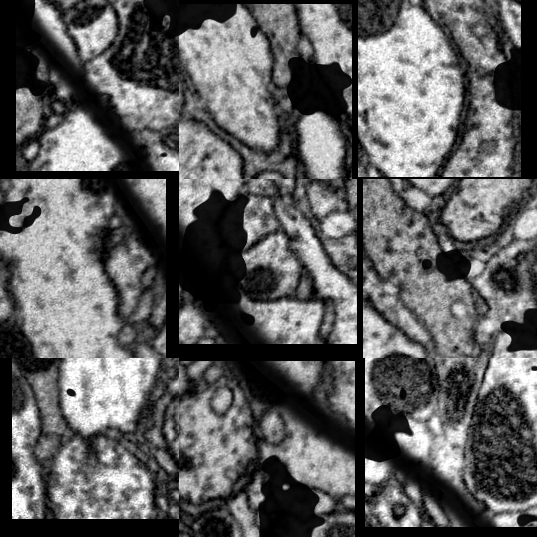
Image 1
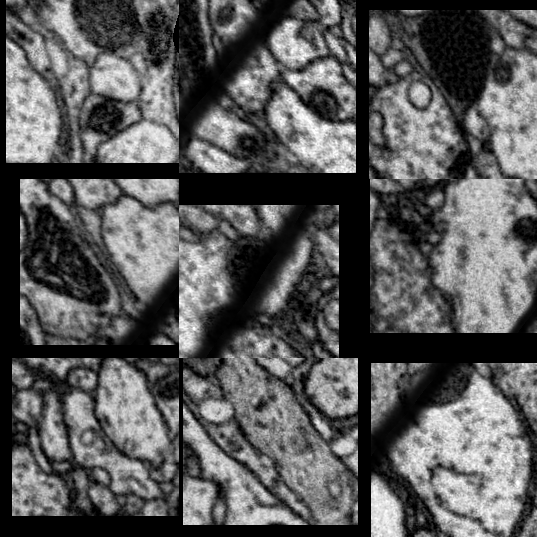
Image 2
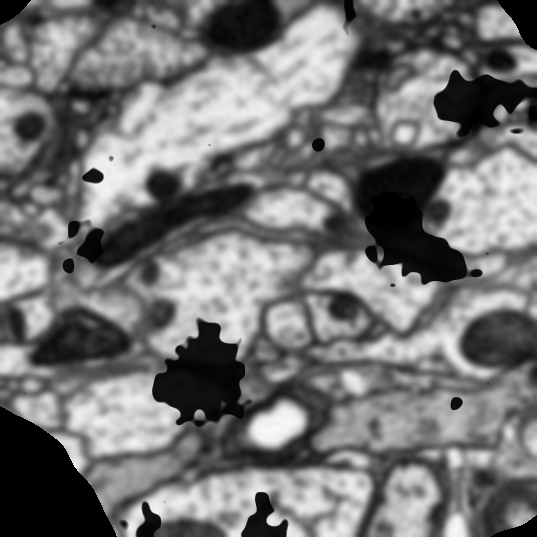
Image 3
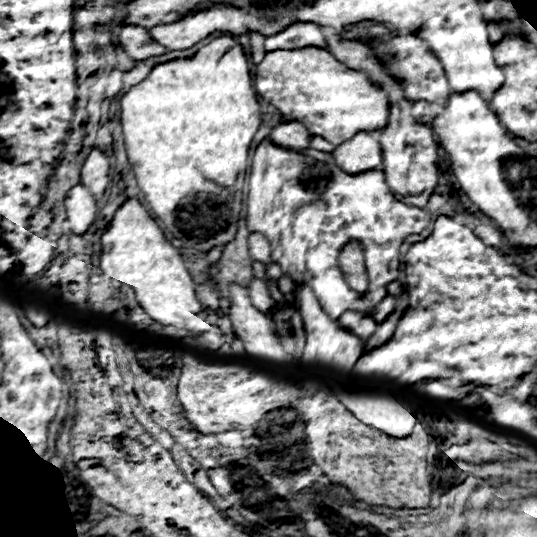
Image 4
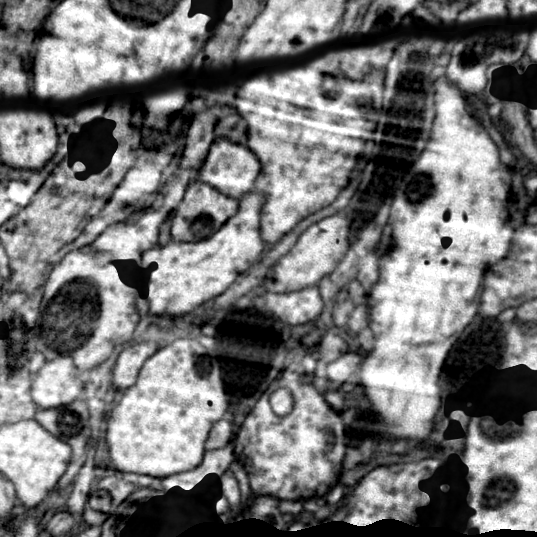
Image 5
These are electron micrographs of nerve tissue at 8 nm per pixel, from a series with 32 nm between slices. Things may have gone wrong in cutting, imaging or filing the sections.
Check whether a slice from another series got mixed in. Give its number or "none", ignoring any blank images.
4

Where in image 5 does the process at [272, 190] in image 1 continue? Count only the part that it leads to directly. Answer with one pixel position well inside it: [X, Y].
[235, 128]

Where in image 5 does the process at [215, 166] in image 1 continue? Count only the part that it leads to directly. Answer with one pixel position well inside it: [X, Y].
[306, 121]

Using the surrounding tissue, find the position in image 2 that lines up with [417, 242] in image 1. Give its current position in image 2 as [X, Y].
[287, 415]

